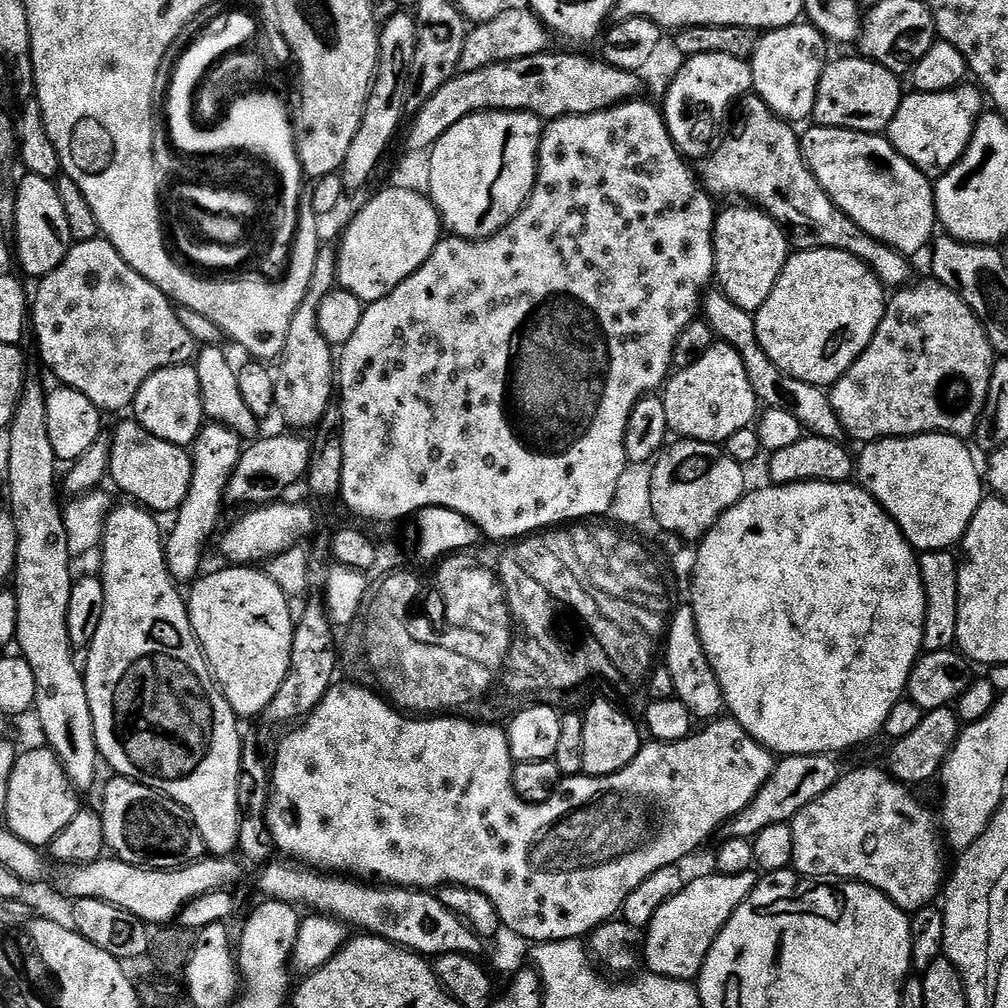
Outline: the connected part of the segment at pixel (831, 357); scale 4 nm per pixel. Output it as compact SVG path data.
M815 248L805 252L799 250L793 251L788 257L778 282L774 282L774 290L770 290L770 298L766 298L766 302L762 302L762 306L754 314L758 343L762 346L762 350L766 350L770 362L774 362L774 366L778 366L778 370L782 370L786 374L790 374L807 384L815 384L817 388L827 389L835 384L836 381L843 378L846 370L850 370L852 363L870 346L870 342L874 338L874 334L884 317L886 307L886 295L884 296L884 292L886 293L885 285L881 284L876 275L863 262L842 250L837 248Z

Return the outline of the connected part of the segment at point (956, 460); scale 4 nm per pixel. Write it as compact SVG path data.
M925 434L874 440L861 447L864 449L861 450L860 456L858 452L854 472L860 487L865 488L886 509L908 539L908 543L921 553L943 552L951 549L951 544L959 545L978 510L980 501L985 499L986 488L982 483L981 469L980 472L976 469L976 460L964 444L967 443L959 436Z

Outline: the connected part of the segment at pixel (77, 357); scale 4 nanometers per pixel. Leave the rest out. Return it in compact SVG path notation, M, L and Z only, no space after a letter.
M97 238L81 244L73 243L64 261L37 284L40 285L37 286L36 292L34 288L34 299L30 304L30 328L33 333L36 331L36 344L40 347L40 356L44 359L45 366L60 379L57 381L63 387L73 388L86 394L86 398L90 398L90 402L94 402L94 406L105 413L120 412L123 408L131 409L135 405L138 390L142 390L142 386L155 372L163 368L178 368L187 365L198 351L196 340L190 338L186 326L178 322L178 314L172 301L162 294L162 290L158 290L158 286L154 286L146 278L142 278L142 274L135 272L122 258L122 254L114 250L114 246L108 240Z

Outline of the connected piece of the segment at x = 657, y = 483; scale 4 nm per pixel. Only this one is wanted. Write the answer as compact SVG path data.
M681 439L680 444L676 444L672 449L669 447L667 451L663 453L655 461L652 469L652 485L650 486L650 498L652 499L652 514L655 523L660 523L659 527L665 532L672 532L674 535L678 535L685 542L699 542L703 540L704 536L711 530L713 526L718 522L718 518L722 518L722 514L726 514L726 510L730 510L737 504L740 499L746 495L746 487L744 488L744 472L746 472L745 465L734 462L734 458L728 456L727 451L721 445L718 444L707 444L701 440L686 440Z

